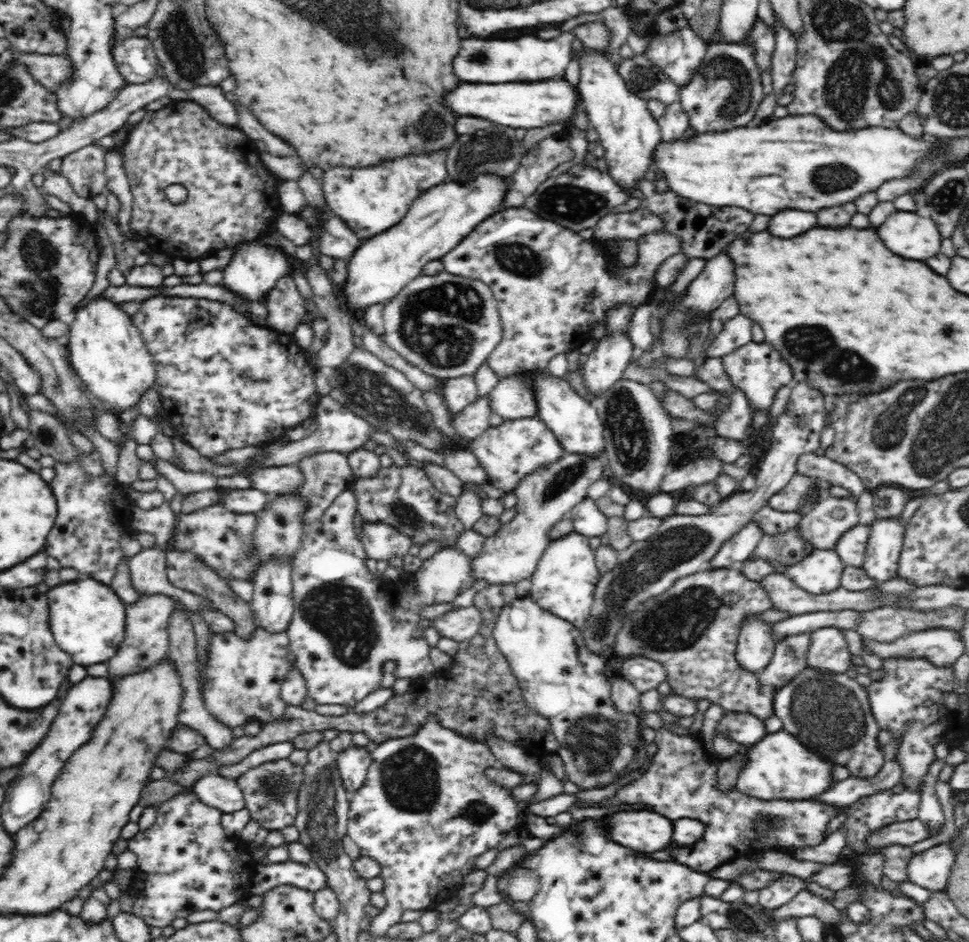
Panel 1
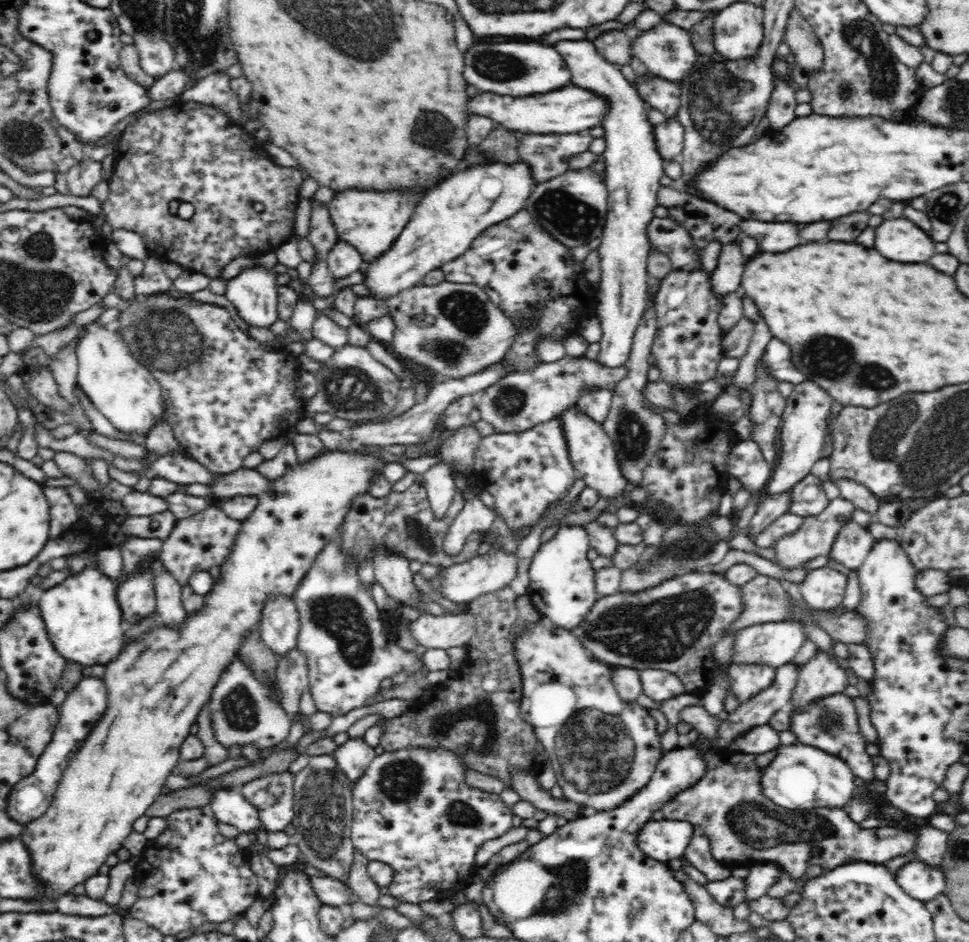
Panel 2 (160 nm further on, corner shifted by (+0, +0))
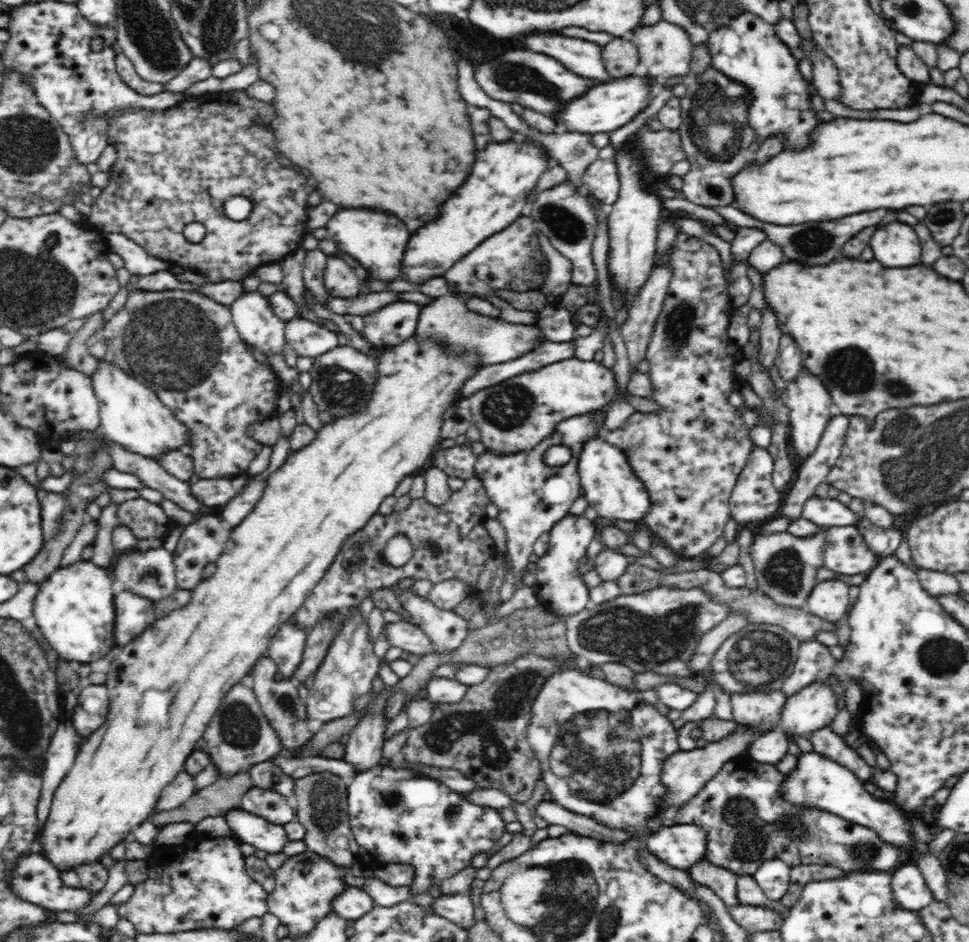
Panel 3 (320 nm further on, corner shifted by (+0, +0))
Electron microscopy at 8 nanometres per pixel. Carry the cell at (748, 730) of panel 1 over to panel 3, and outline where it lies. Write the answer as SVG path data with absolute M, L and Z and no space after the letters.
M770 730L756 737L748 748L748 754L760 764L772 764L776 766L786 754L789 746L788 736L782 730Z

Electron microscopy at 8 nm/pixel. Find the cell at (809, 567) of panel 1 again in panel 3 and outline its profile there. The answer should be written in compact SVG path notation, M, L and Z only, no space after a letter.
M840 579L820 581L806 598L805 608L826 622L841 623L850 610L849 587Z

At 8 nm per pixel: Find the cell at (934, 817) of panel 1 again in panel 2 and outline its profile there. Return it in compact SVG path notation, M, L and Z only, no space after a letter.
M925 823L917 830L916 859L932 866L941 866L950 833L946 830L938 830L929 823Z

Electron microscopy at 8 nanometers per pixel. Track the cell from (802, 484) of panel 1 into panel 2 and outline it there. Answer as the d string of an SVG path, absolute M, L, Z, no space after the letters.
M806 474L796 486L792 488L790 513L804 517L820 515L831 502L826 498L822 484L812 474Z

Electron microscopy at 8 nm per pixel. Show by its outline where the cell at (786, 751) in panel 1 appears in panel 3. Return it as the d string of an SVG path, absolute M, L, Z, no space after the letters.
M802 752L798 756L795 770L786 775L787 780L782 782L782 797L794 805L824 810L838 815L854 824L866 826L873 830L884 842L900 848L908 861L910 854L916 854L924 846L918 844L912 835L912 821L915 816L906 814L894 802L888 799L878 799L866 791L864 782L858 779L852 771L841 764L814 752Z

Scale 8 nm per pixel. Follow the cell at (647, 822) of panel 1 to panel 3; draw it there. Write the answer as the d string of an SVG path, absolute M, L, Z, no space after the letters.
M693 824L661 827L646 839L646 847L658 860L687 870L706 855L706 831Z

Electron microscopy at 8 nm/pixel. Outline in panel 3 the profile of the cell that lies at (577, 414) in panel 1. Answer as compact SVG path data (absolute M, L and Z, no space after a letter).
M598 435L588 440L582 448L578 458L578 476L582 488L586 491L584 492L586 501L596 509L598 517L608 521L632 522L638 526L643 524L645 517L650 513L652 504L648 490L636 476L627 456Z

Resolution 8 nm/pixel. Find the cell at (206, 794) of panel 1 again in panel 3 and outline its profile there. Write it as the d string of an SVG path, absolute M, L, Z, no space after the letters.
M241 808L228 810L224 818L228 821L232 832L243 842L252 844L258 850L265 850L270 854L284 852L284 846L289 839L286 837L283 825L268 822L265 818Z

